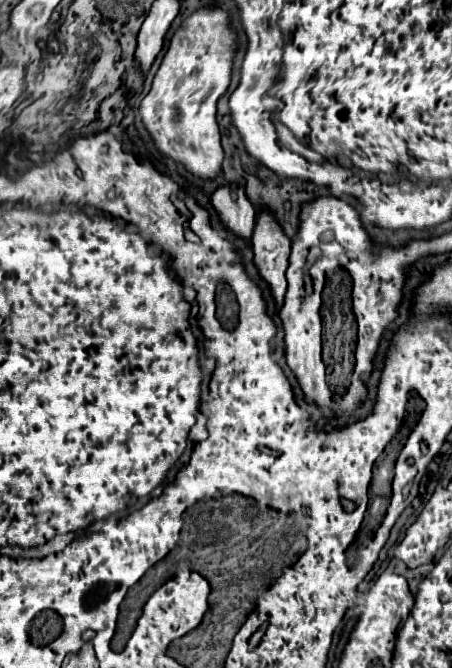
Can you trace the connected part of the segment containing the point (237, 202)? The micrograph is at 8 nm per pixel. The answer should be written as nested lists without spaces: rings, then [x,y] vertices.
[[[240,184],[220,186],[212,196],[212,204],[214,204],[216,212],[220,214],[224,226],[232,234],[242,236],[246,240],[252,236],[256,210],[254,210],[252,202],[248,200],[246,190]]]

